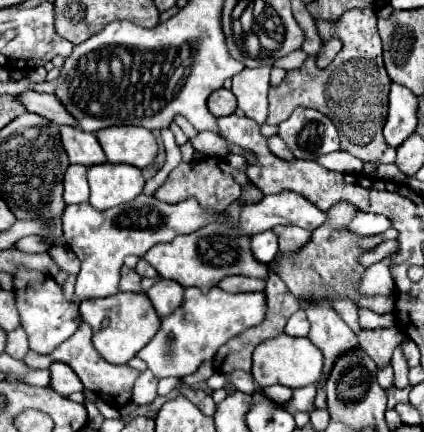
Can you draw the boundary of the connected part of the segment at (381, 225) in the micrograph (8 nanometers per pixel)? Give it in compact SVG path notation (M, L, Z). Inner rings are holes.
M358 214L354 218L354 222L350 224L350 230L352 232L368 234L368 236L382 234L388 228L392 228L392 220L390 218L384 218L384 214Z

